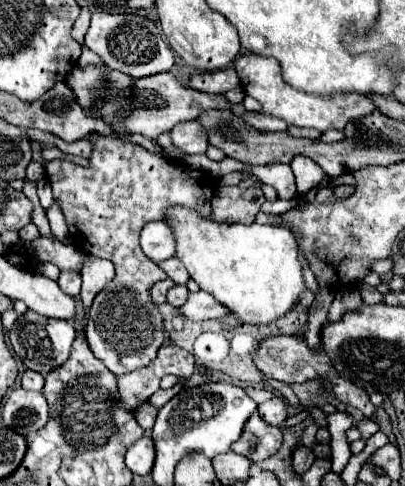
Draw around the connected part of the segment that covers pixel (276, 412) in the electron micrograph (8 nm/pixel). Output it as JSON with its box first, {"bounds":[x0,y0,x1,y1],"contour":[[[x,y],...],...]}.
{"bounds":[259,397,287,427],"contour":[[[273,397],[273,399],[265,401],[265,403],[261,403],[259,405],[259,415],[261,415],[263,421],[267,421],[267,425],[273,425],[273,427],[283,425],[283,421],[287,419],[283,401],[279,397]]]}

